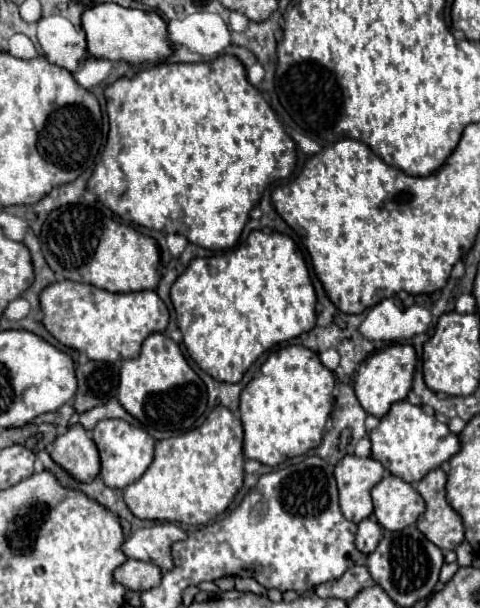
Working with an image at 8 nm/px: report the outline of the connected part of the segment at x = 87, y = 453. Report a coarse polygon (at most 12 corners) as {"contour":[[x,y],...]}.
{"contour":[[80,424],[50,456],[80,482],[100,472],[98,448]]}

